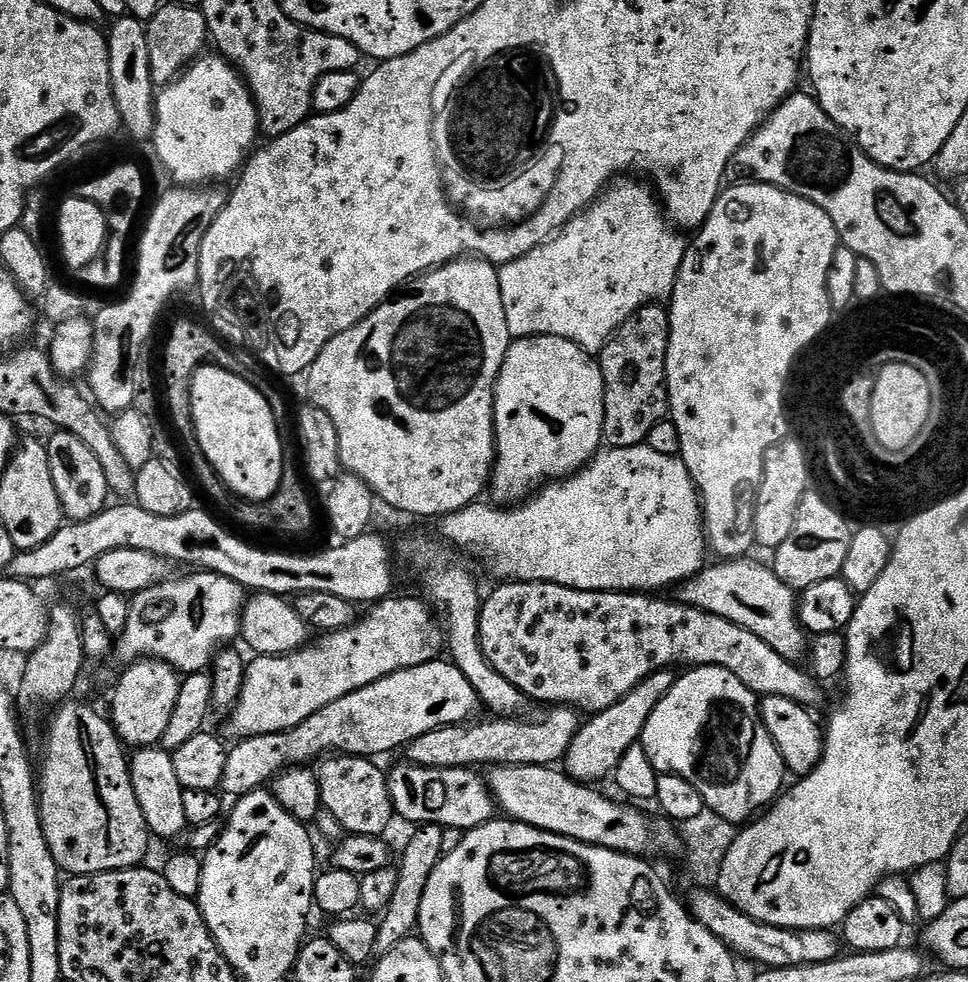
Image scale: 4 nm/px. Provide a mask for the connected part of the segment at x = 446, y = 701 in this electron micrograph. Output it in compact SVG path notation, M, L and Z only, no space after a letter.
M437 658L422 666L383 676L362 690L338 698L287 732L236 740L234 746L228 748L226 770L220 783L223 795L239 798L263 789L285 768L311 763L312 758L324 752L378 758L380 754L403 749L430 730L467 723L480 706L477 692L456 664L443 660Z

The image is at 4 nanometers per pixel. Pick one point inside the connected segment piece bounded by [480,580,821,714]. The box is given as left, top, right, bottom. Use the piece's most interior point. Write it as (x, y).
(565, 647)

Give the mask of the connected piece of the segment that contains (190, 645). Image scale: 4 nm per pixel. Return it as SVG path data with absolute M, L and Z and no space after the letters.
M217 572L189 573L177 580L165 578L131 597L129 618L114 644L124 662L151 658L166 662L181 674L202 672L222 646L231 645L232 639L239 637L246 589Z

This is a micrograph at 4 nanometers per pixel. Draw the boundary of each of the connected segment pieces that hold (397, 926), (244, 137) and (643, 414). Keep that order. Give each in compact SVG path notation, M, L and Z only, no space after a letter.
M421 824L416 832L408 840L404 848L404 857L398 863L398 886L394 886L394 898L390 898L387 908L382 913L376 929L376 956L384 956L398 946L398 942L409 939L417 931L420 922L420 907L422 906L422 894L428 885L430 874L434 866L438 866L440 857L444 855L442 842L444 841L444 829L439 824Z
M209 54L201 55L199 58L192 61L191 64L188 65L187 68L184 69L183 72L180 73L179 76L176 77L175 80L172 81L171 84L161 87L159 89L158 95L156 97L156 125L154 126L154 130L152 131L151 137L150 137L150 144L153 144L154 147L156 147L156 156L158 159L160 159L160 164L162 167L165 168L166 171L169 172L170 175L173 176L175 183L180 186L208 186L211 185L213 182L220 182L216 180L224 180L227 178L227 176L235 177L237 173L243 169L250 153L257 147L258 141L256 141L256 136L259 137L261 135L260 130L260 111L256 109L256 100L252 97L252 92L250 89L248 89L248 81L244 79L243 75L241 73L237 72L235 68L232 67L231 64L228 63L227 60L224 59L223 56L219 54L211 54L212 56L208 56Z
M663 303L639 308L598 354L604 379L604 439L610 448L629 448L647 441L650 430L670 412L666 358L670 342L669 309Z

